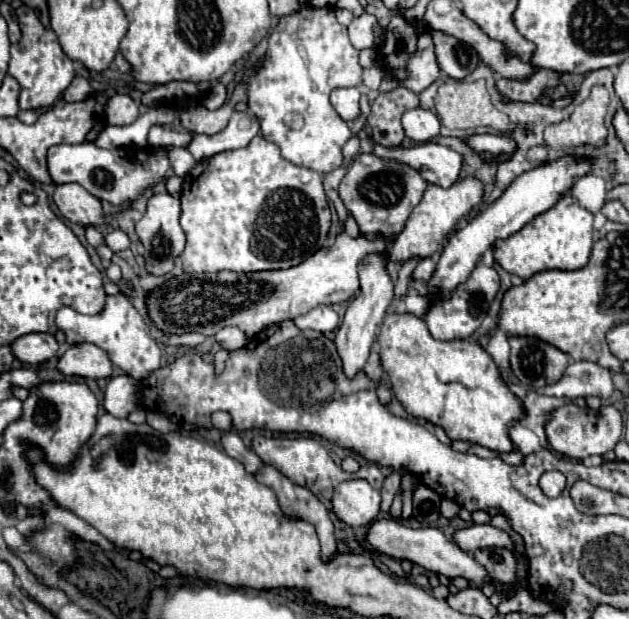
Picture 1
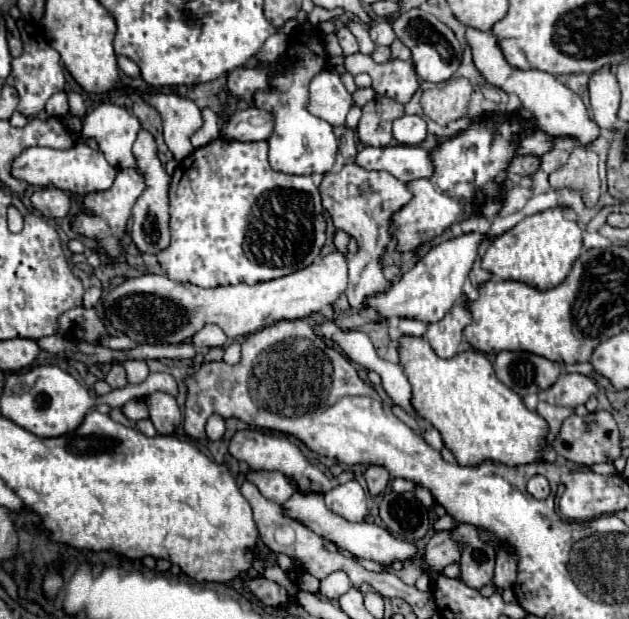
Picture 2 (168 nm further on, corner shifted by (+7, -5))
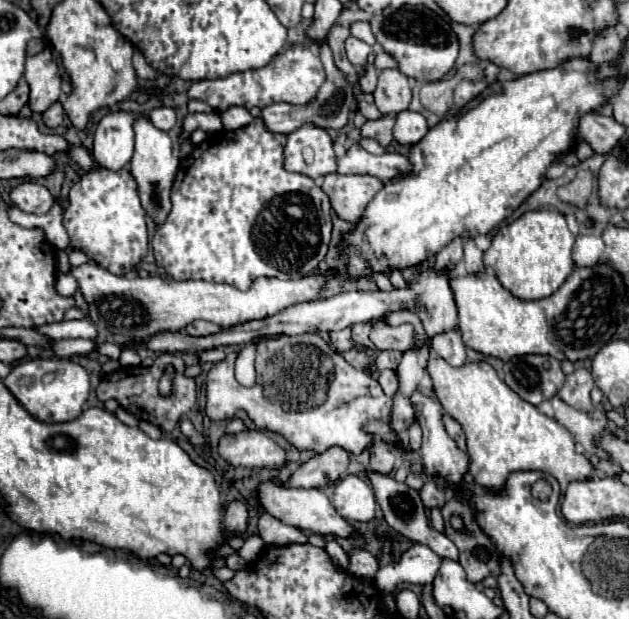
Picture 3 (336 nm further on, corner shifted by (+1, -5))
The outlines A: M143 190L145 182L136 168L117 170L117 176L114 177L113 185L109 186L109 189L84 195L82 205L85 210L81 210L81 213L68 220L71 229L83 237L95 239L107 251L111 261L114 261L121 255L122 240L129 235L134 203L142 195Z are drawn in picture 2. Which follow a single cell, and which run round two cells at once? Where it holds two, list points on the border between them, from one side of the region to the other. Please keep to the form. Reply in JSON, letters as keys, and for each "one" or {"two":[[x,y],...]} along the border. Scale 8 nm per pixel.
{"A":"one"}

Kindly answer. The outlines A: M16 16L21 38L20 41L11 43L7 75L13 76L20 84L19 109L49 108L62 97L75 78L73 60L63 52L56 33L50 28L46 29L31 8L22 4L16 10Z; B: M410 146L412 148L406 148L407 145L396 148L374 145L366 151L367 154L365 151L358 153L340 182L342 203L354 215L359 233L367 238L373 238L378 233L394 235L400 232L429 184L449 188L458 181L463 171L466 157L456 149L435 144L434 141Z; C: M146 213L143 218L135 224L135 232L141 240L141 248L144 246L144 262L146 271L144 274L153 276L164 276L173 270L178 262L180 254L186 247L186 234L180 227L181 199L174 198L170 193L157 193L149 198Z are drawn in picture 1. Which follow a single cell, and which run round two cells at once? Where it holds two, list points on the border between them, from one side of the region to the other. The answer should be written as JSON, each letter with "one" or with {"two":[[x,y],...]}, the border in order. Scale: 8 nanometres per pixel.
{"A":"one","B":{"two":[[370,149],[375,155],[393,157],[408,163],[429,183]]},"C":"one"}

